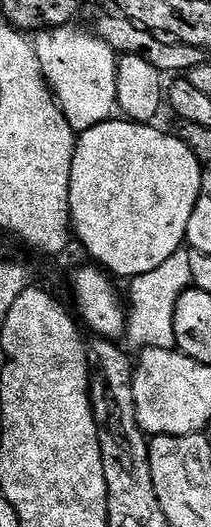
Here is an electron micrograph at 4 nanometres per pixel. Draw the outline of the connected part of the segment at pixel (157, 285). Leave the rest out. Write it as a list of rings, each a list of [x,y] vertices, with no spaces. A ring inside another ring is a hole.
[[[177,250],[162,267],[130,280],[129,310],[126,318],[126,336],[135,351],[143,349],[174,348],[174,309],[181,295],[192,286],[190,252]]]

